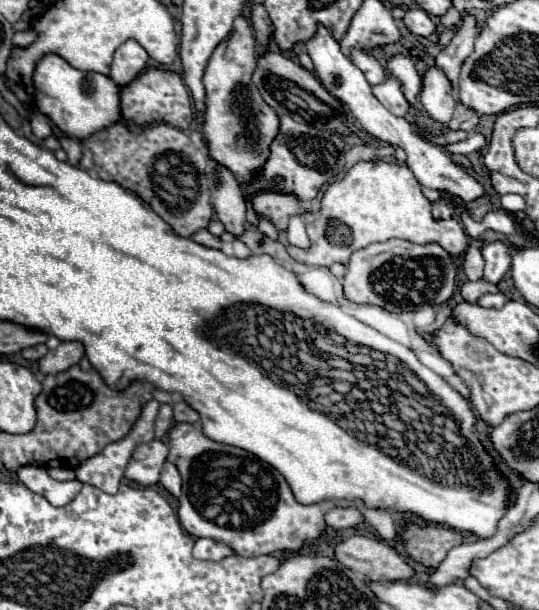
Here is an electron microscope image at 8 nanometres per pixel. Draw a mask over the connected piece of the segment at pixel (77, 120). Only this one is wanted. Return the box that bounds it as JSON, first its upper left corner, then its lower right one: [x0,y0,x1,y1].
[33,54,121,138]

